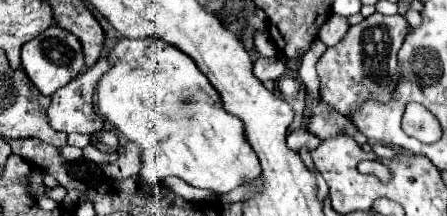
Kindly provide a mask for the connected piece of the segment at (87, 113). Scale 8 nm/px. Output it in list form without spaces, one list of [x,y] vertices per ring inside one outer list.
[[[100,58],[92,68],[88,68],[86,72],[76,76],[72,82],[68,82],[64,88],[54,92],[52,104],[48,106],[48,120],[50,120],[50,126],[54,130],[66,132],[66,134],[70,134],[70,132],[92,134],[92,132],[104,128],[104,120],[94,112],[92,98],[94,98],[94,92],[96,92],[96,84],[106,70],[108,70],[108,58]]]

